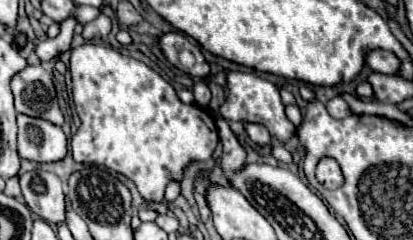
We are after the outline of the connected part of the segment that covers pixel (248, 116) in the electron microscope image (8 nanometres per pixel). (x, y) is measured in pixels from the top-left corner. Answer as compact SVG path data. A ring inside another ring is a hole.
M232 71L228 73L228 97L224 105L218 109L218 117L226 121L250 121L250 123L260 123L268 127L272 137L276 137L280 143L288 143L290 137L296 133L296 127L288 121L284 113L284 103L280 101L278 87L254 73L240 73Z

